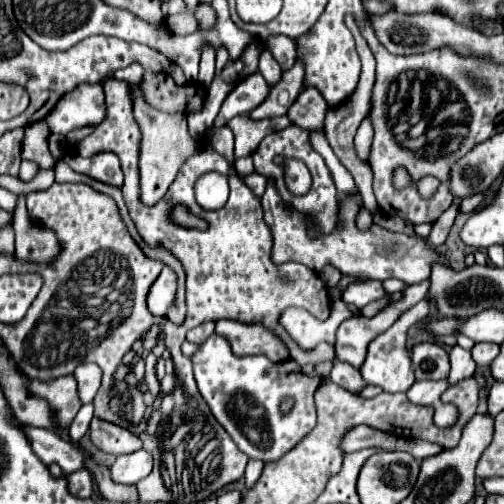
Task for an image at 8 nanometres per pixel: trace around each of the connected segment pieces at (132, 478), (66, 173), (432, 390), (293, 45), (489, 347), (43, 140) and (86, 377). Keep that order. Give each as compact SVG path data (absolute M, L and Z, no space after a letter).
M144 449L128 455L120 455L112 465L112 479L116 483L124 485L136 485L140 479L144 479L154 467L152 455Z
M64 161L56 165L56 181L60 183L84 183L84 175L72 171Z
M448 379L442 381L416 381L408 391L408 399L416 405L436 405L440 401L440 395L446 391Z
M278 35L268 39L266 45L282 69L290 69L294 65L296 51L298 51L298 43L294 39L284 39L284 35Z
M476 343L472 349L472 357L478 363L478 367L488 367L500 353L498 343Z
M45 120L31 123L26 127L24 147L22 147L22 159L36 161L40 169L54 167L54 157L50 155L48 137L50 129Z
M82 363L76 367L74 377L78 381L78 395L82 403L90 403L100 387L100 377L102 377L100 367L96 363Z

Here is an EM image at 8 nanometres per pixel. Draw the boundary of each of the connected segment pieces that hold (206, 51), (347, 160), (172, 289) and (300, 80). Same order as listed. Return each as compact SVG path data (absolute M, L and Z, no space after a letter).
M204 45L199 63L198 82L208 87L216 73L216 51L210 45Z
M352 17L346 19L346 25L348 25L348 29L350 29L352 35L354 35L356 49L358 49L358 55L360 55L360 59L362 59L362 73L360 73L360 81L358 81L356 91L354 91L342 105L338 105L338 107L334 107L332 111L326 113L324 129L326 129L326 139L328 139L328 143L330 143L330 147L334 149L334 153L336 153L338 159L342 161L342 165L352 173L358 191L364 195L364 207L366 207L372 215L378 215L378 213L380 213L380 207L378 207L376 197L374 197L374 193L372 193L372 169L370 169L368 163L364 163L364 161L356 155L356 149L354 149L354 135L356 135L360 121L366 117L368 107L370 107L370 103L372 103L372 89L374 89L374 81L376 81L376 59L374 59L368 43L366 43L366 39L360 35L358 25L354 23Z
M164 267L162 273L158 275L158 279L150 285L150 291L146 295L146 305L148 311L156 317L166 317L170 307L174 305L176 299L176 273L172 267Z
M296 61L296 65L290 71L284 71L282 81L270 89L268 99L250 113L250 119L268 119L286 115L286 111L300 95L302 87L304 87L304 63Z

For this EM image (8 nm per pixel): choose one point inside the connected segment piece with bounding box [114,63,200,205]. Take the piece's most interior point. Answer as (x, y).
(165, 145)

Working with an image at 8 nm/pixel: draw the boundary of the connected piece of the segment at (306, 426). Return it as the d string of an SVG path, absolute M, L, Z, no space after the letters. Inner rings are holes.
M212 335L204 341L192 357L192 363L198 391L216 421L250 459L260 459L264 463L284 457L304 439L304 435L314 429L317 418L314 391L320 385L320 379L324 379L332 369L332 363L300 367L294 361L270 363L264 357L236 359L228 347L228 341L220 339L220 335ZM284 399L300 403L300 411L294 409L292 413L282 413L280 403Z

